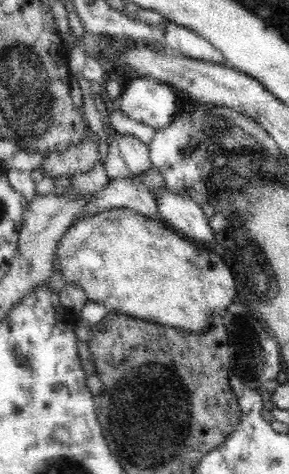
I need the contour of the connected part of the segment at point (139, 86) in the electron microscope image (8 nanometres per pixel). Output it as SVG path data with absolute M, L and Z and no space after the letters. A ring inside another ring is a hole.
M141 76L134 77L119 96L120 110L129 119L156 130L171 123L179 100L173 85Z

